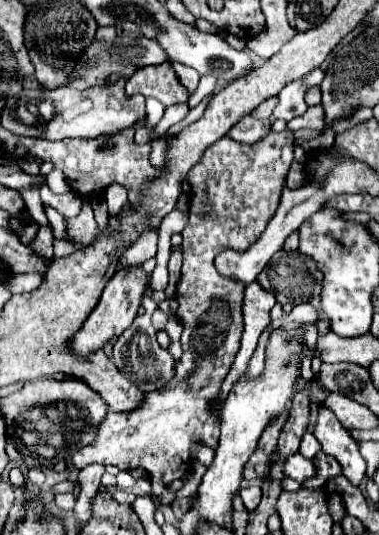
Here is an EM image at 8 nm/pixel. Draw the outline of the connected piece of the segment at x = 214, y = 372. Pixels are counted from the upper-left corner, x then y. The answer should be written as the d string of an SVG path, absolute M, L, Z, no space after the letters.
M291 130L283 132L271 132L267 138L263 138L259 144L239 144L231 138L219 140L219 144L211 144L207 152L203 154L203 160L191 170L189 182L189 222L183 236L183 270L181 280L177 284L175 300L179 302L179 308L175 316L179 316L179 322L183 326L181 334L181 346L183 346L183 358L177 364L175 380L169 380L165 388L145 394L143 408L137 408L135 412L123 412L115 414L109 412L107 418L99 424L97 440L79 452L73 454L71 462L75 468L85 468L91 462L97 464L113 464L119 470L129 468L145 468L151 478L151 496L159 506L169 506L171 500L175 500L175 492L169 490L169 484L177 478L183 478L191 466L191 454L189 454L189 442L203 440L207 446L215 448L219 442L219 412L211 416L209 402L215 400L215 392L219 392L219 380L227 376L227 368L231 368L231 360L235 360L235 352L239 350L241 334L243 334L243 288L245 284L225 278L215 268L215 256L223 250L237 250L245 252L251 244L259 240L263 234L263 228L267 226L267 220L275 214L275 208L279 206L281 192L285 188L285 176L293 162L293 146L295 136Z

